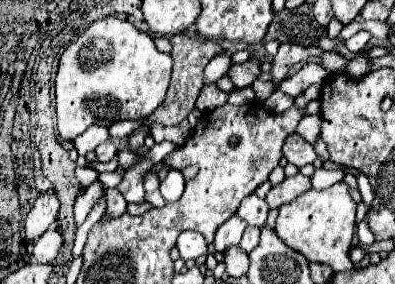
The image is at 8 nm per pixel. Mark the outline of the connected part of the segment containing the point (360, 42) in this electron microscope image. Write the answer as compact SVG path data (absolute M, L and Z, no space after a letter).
M360 31L360 33L356 33L356 35L352 35L348 41L346 41L346 49L348 51L352 51L352 53L358 53L358 51L362 51L364 47L366 47L366 43L370 41L370 33L368 31Z

